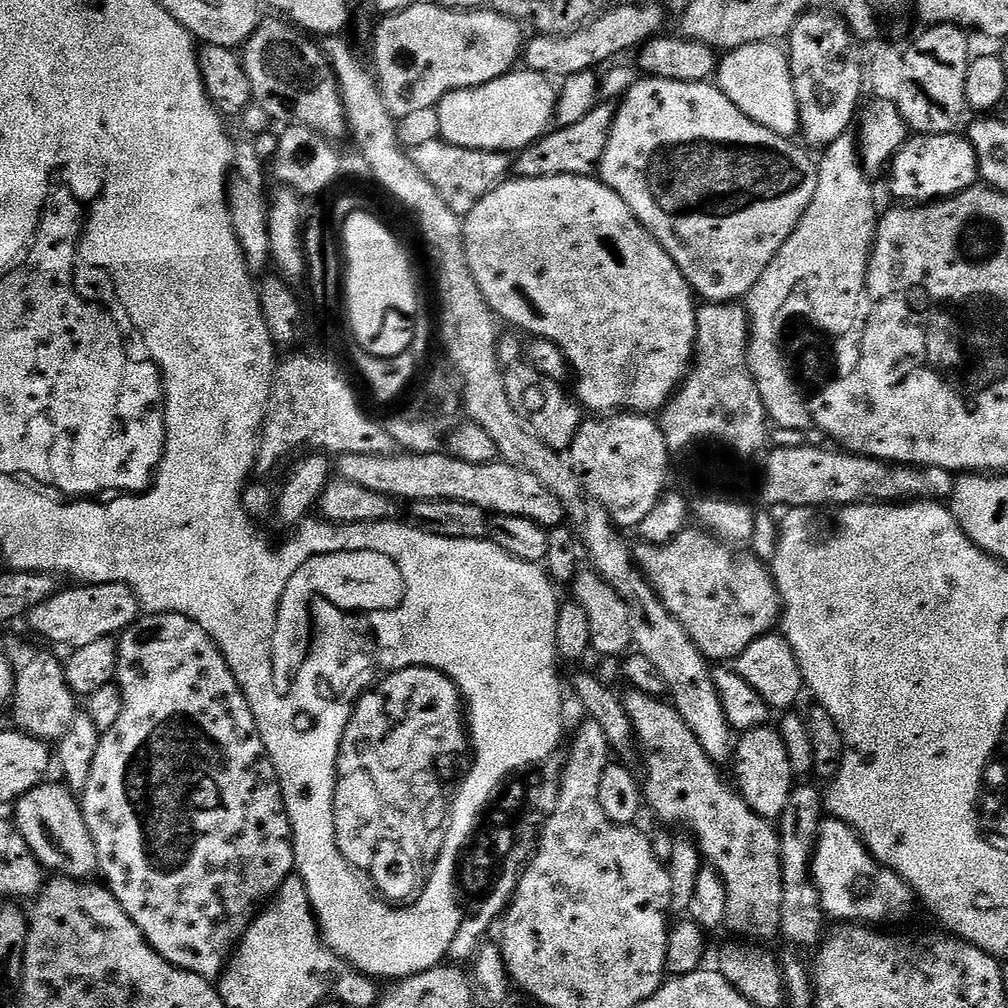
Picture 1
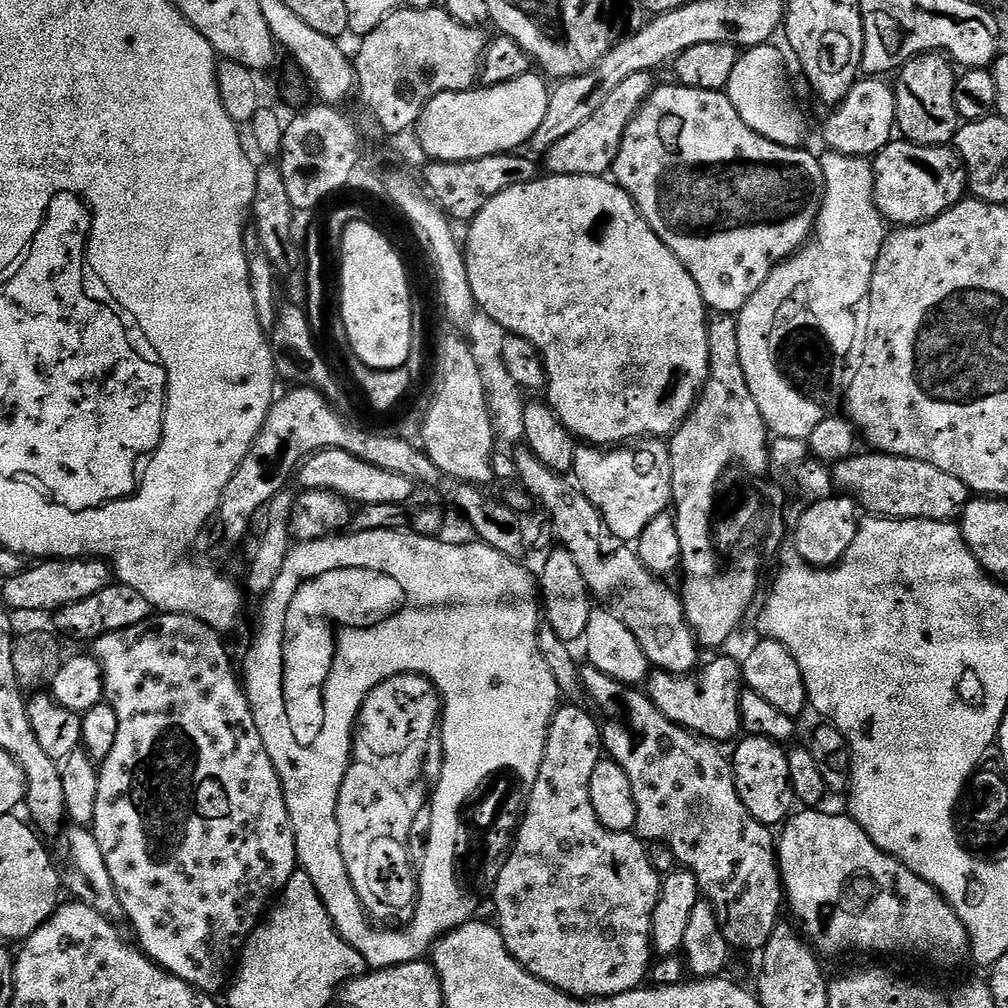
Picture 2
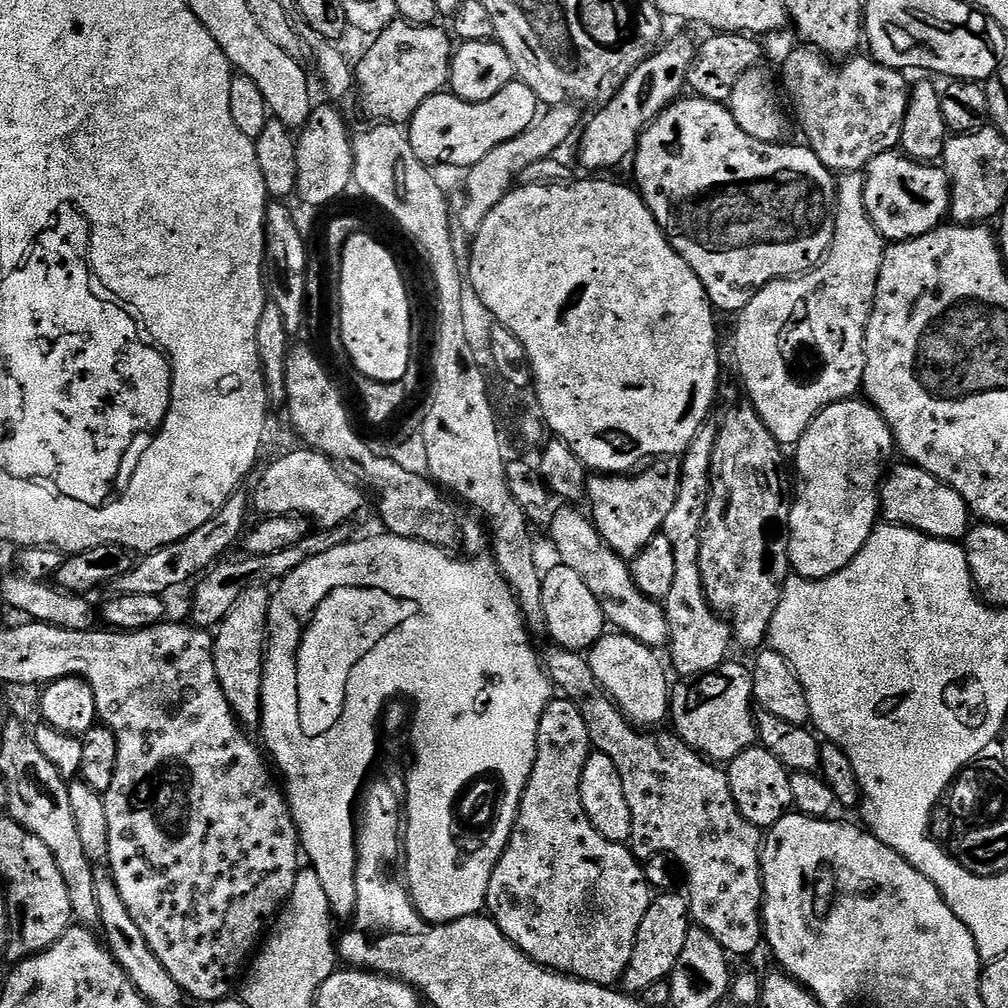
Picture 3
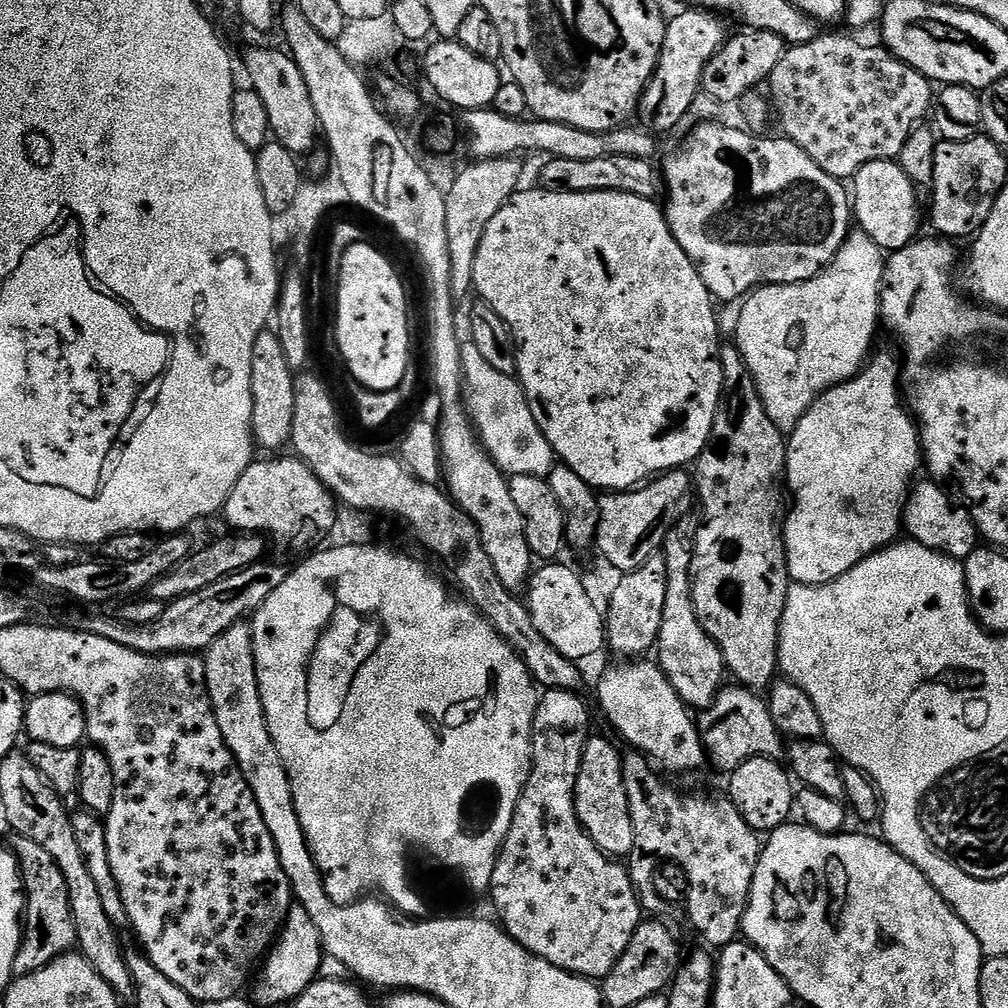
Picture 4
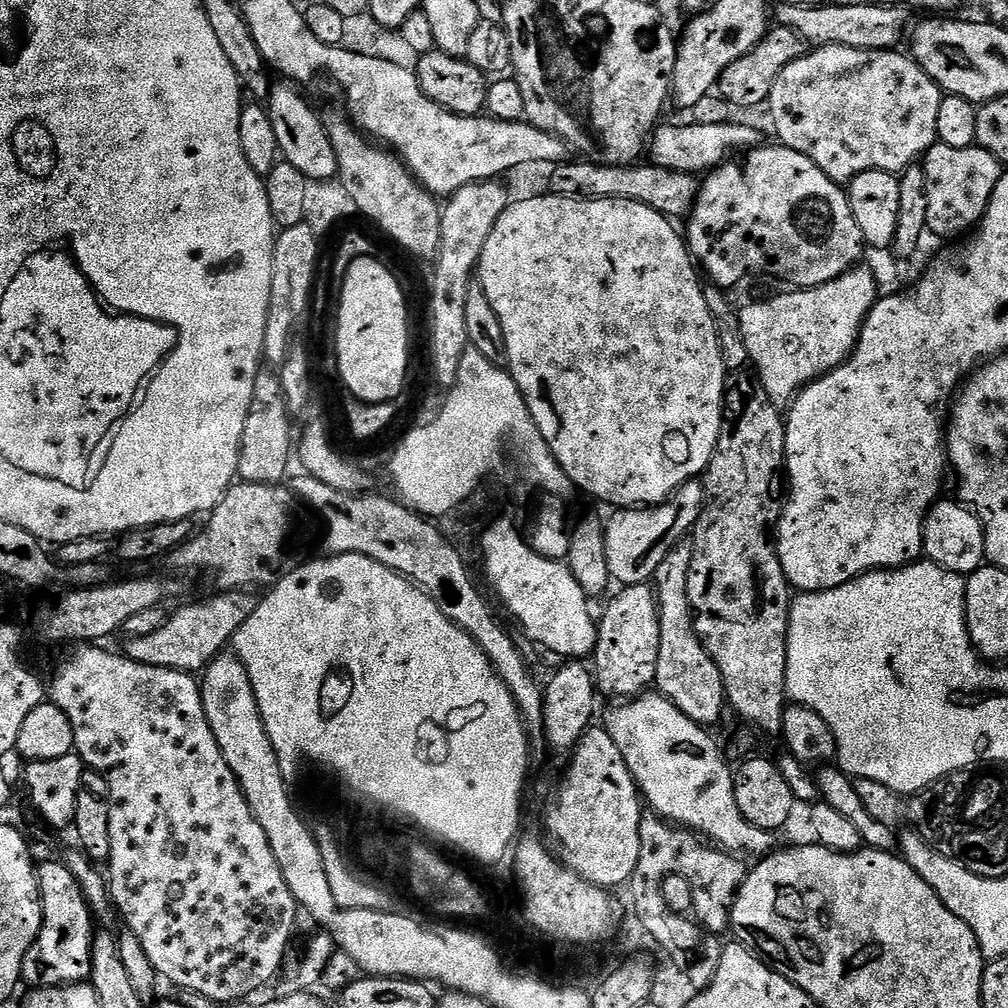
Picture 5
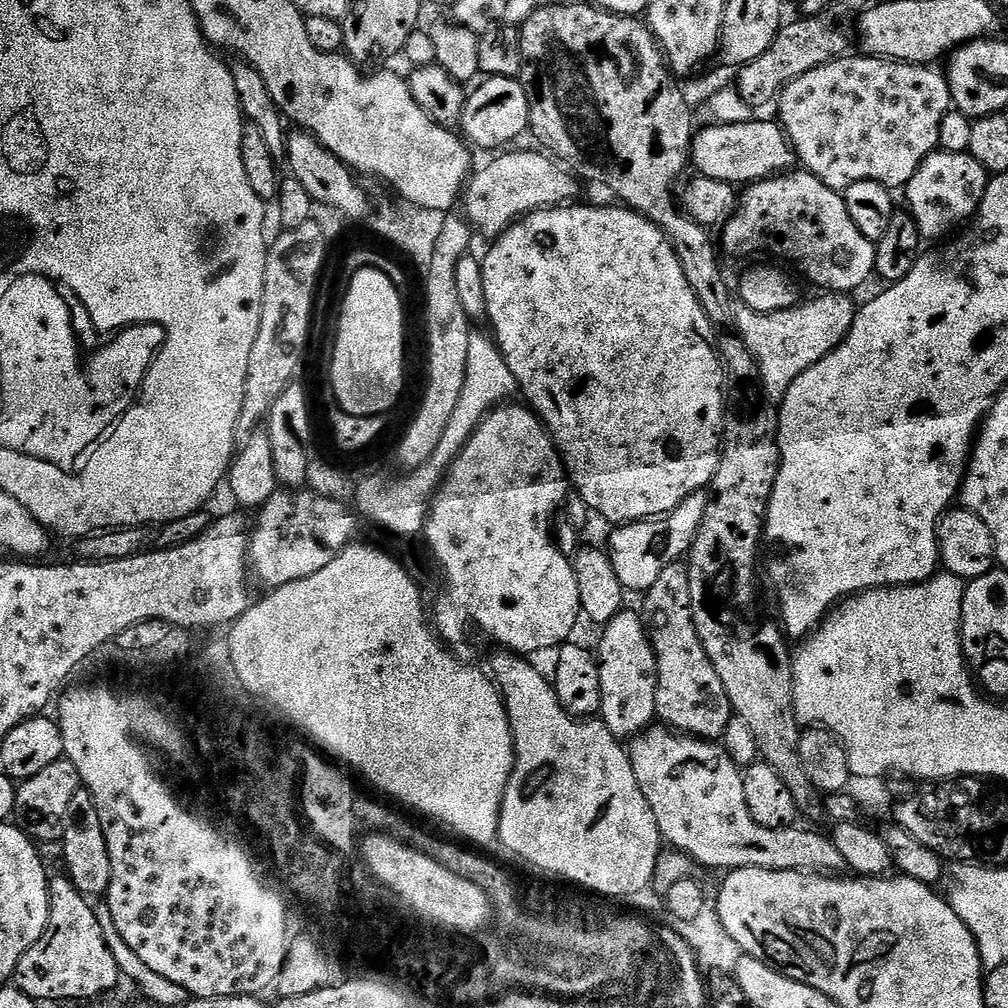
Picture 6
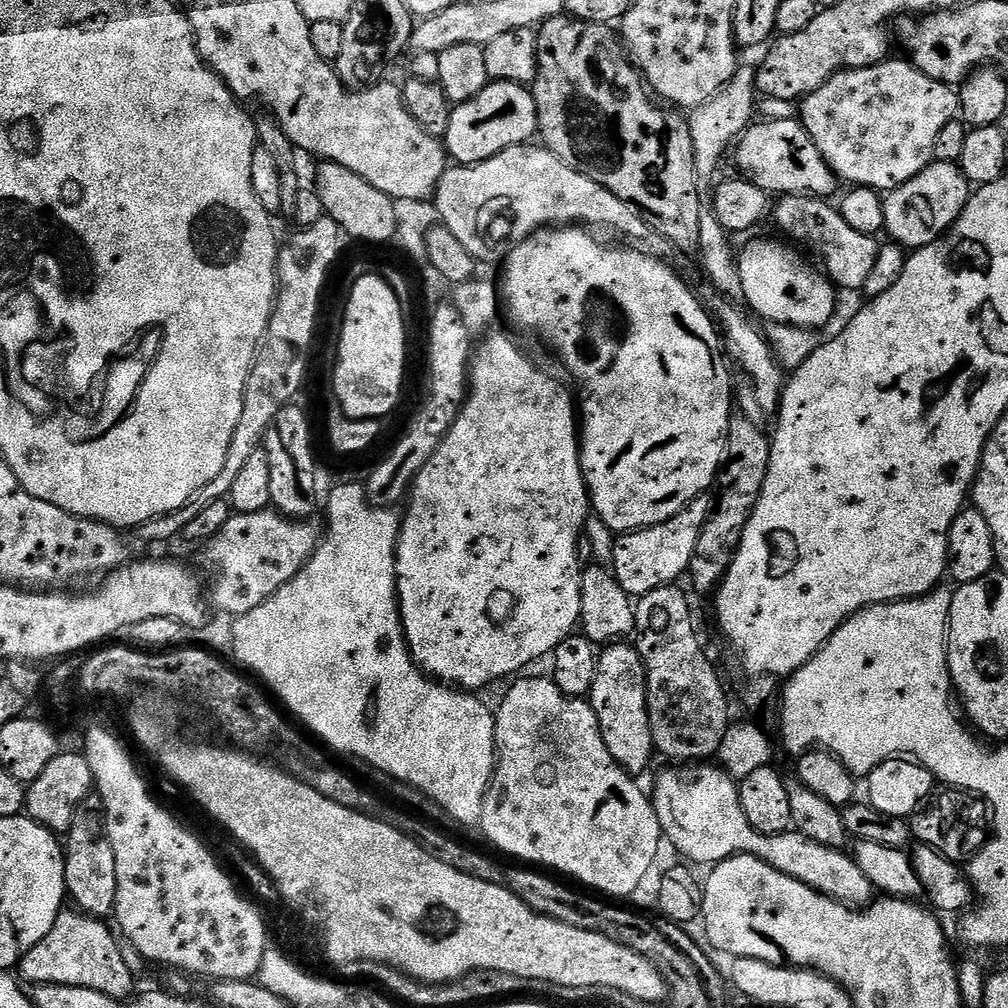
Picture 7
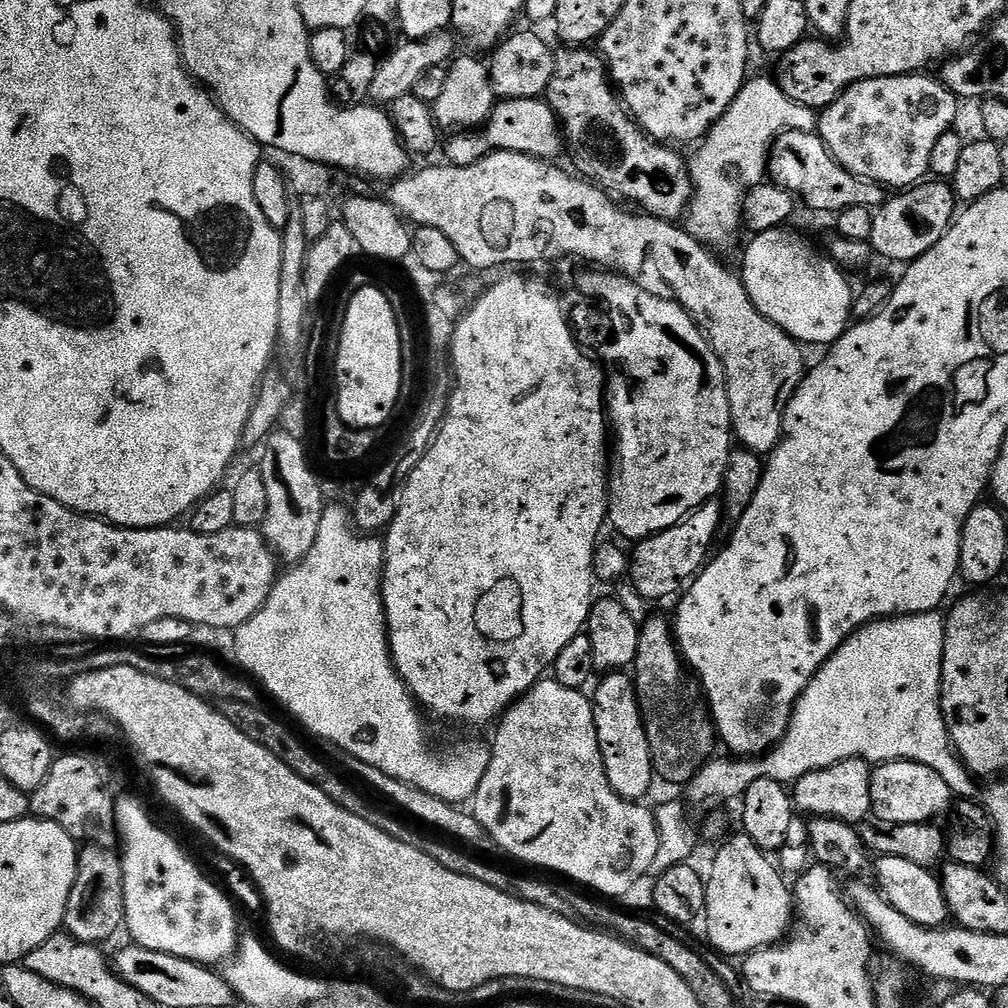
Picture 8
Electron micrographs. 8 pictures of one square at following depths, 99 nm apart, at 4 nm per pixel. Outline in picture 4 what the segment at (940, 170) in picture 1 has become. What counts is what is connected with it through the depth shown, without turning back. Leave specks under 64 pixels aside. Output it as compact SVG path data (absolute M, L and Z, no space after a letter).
M896 160L866 162L850 184L850 203L859 231L870 234L885 253L902 250L917 239L920 228L920 204L916 201L917 185L900 169Z

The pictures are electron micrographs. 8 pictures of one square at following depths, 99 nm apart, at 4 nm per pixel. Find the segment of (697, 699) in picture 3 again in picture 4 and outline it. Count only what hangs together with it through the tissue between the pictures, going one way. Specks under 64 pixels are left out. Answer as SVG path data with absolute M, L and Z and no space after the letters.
M730 684L718 692L710 708L701 713L698 727L704 749L715 768L730 774L744 761L752 757L782 758L787 755L787 745L783 735L774 726L767 701L752 689Z

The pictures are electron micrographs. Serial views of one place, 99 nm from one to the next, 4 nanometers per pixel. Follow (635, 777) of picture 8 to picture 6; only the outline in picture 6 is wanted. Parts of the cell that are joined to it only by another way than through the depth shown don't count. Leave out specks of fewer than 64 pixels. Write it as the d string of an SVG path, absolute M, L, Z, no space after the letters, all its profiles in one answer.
M621 610L610 623L603 625L598 647L600 661L600 677L602 678L602 702L598 713L599 719L610 730L610 734L621 738L631 738L640 735L657 719L655 706L655 692L660 684L658 682L658 662L656 651L652 645L651 635L642 619L641 613Z

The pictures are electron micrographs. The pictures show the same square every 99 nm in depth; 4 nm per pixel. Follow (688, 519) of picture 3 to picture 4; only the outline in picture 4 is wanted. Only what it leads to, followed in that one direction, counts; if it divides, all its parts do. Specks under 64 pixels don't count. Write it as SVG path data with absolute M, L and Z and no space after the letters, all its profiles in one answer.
M679 530L668 533L664 539L662 555L666 562L666 606L662 606L662 626L658 641L658 663L670 686L684 700L685 704L696 710L711 707L726 680L724 655L722 650L706 634L696 617L696 607L692 601L692 554L693 549L684 541Z

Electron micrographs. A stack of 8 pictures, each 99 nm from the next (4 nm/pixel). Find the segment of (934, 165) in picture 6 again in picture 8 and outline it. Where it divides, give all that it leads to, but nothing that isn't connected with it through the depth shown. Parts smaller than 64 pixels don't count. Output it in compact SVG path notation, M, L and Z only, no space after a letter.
M921 182L907 190L900 190L893 198L885 199L875 209L872 218L870 248L884 260L917 260L926 250L934 247L946 234L958 212L958 201L948 182Z

